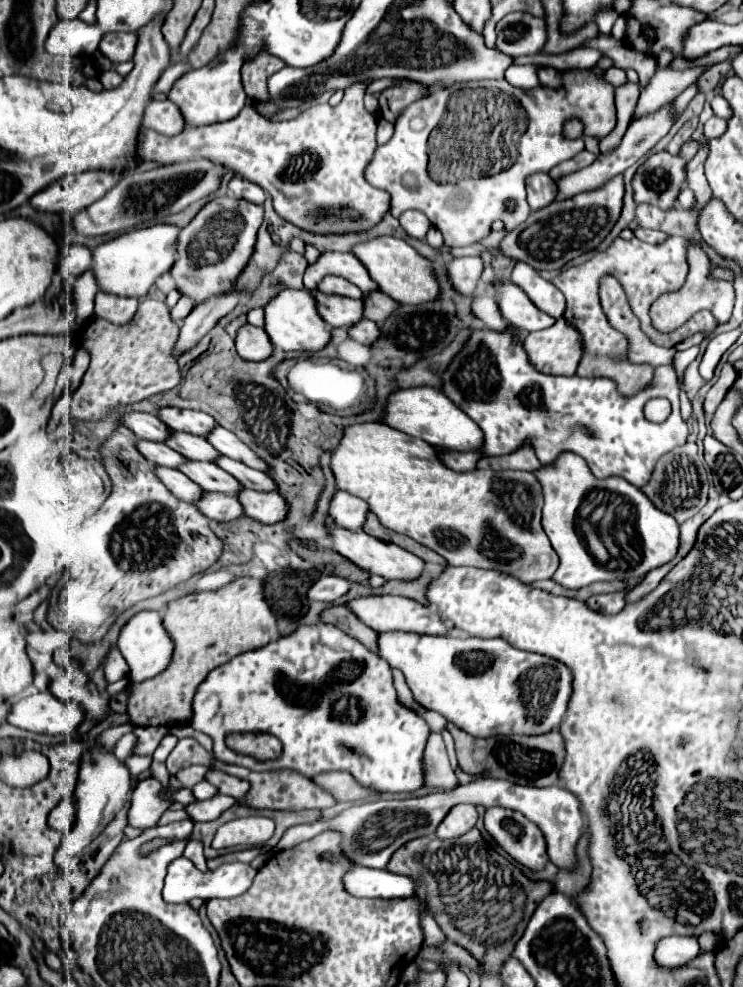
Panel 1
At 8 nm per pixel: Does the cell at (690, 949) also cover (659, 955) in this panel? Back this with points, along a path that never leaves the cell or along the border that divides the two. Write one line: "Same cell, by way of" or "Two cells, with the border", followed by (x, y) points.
Same cell, by way of (674, 948)

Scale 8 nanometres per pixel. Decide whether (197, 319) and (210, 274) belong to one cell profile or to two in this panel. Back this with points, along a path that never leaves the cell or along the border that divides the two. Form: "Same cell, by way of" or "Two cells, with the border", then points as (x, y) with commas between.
Two cells, with the border (193, 307), (199, 307), (200, 304), (207, 303), (207, 301), (210, 301), (216, 296), (230, 293), (235, 289)

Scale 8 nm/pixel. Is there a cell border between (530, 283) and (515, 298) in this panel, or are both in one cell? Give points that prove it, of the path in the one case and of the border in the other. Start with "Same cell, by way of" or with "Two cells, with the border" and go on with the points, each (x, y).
Two cells, with the border (510, 280), (516, 283), (516, 286), (519, 286), (528, 295), (528, 298), (531, 298), (532, 304), (538, 310), (556, 319)

